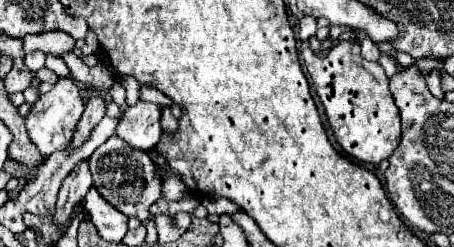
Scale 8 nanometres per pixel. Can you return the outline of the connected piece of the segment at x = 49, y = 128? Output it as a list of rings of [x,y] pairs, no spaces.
[[[59,78],[55,82],[55,86],[47,94],[43,94],[31,106],[31,112],[25,116],[25,128],[27,128],[31,142],[39,148],[39,152],[43,156],[49,156],[57,150],[65,150],[71,142],[71,136],[75,132],[75,126],[77,126],[83,110],[85,110],[85,100],[81,98],[77,84],[69,78]]]

